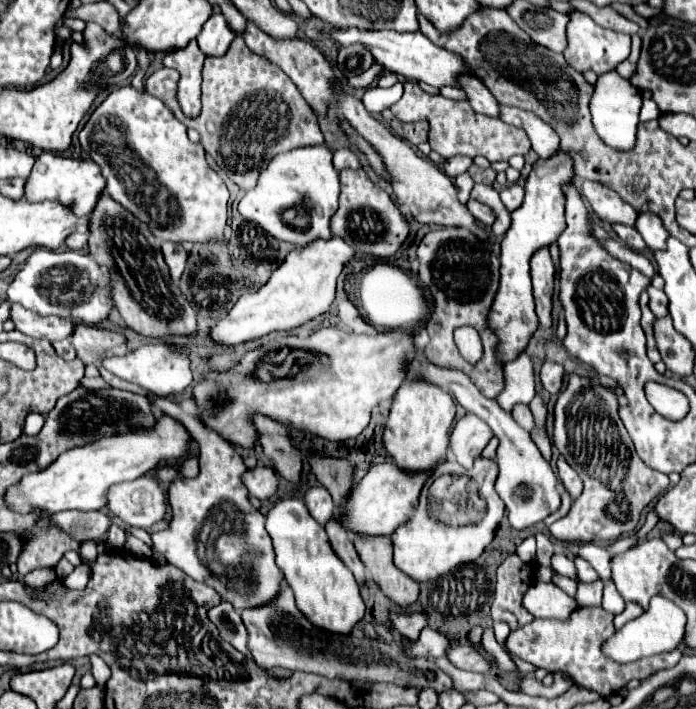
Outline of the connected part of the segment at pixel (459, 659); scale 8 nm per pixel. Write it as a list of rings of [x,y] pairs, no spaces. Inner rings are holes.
[[[454,644],[448,650],[448,658],[454,666],[462,668],[462,670],[470,670],[470,672],[482,672],[488,674],[492,668],[492,660],[482,654],[478,648],[474,648],[472,644]]]

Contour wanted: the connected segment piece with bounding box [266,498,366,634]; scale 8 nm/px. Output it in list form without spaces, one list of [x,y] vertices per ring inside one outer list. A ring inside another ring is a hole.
[[[286,498],[276,502],[266,514],[266,530],[274,542],[276,564],[294,592],[298,610],[302,610],[302,614],[306,614],[316,626],[338,634],[350,634],[364,618],[366,610],[358,582],[332,550],[324,526],[314,522],[304,500]]]

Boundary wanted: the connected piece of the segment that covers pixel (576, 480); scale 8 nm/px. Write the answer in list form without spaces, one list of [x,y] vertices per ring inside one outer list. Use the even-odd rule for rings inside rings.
[[[562,456],[558,458],[558,478],[562,480],[564,488],[570,492],[572,500],[576,500],[580,496],[580,492],[582,492],[582,480]]]

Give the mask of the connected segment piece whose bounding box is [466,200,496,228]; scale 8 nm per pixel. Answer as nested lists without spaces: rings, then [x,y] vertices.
[[[468,200],[468,210],[474,214],[474,218],[476,220],[480,220],[484,226],[492,226],[494,224],[494,220],[496,220],[496,216],[494,216],[494,210],[490,210],[490,206],[486,206],[486,204],[480,204],[480,202],[472,202],[472,200]]]

